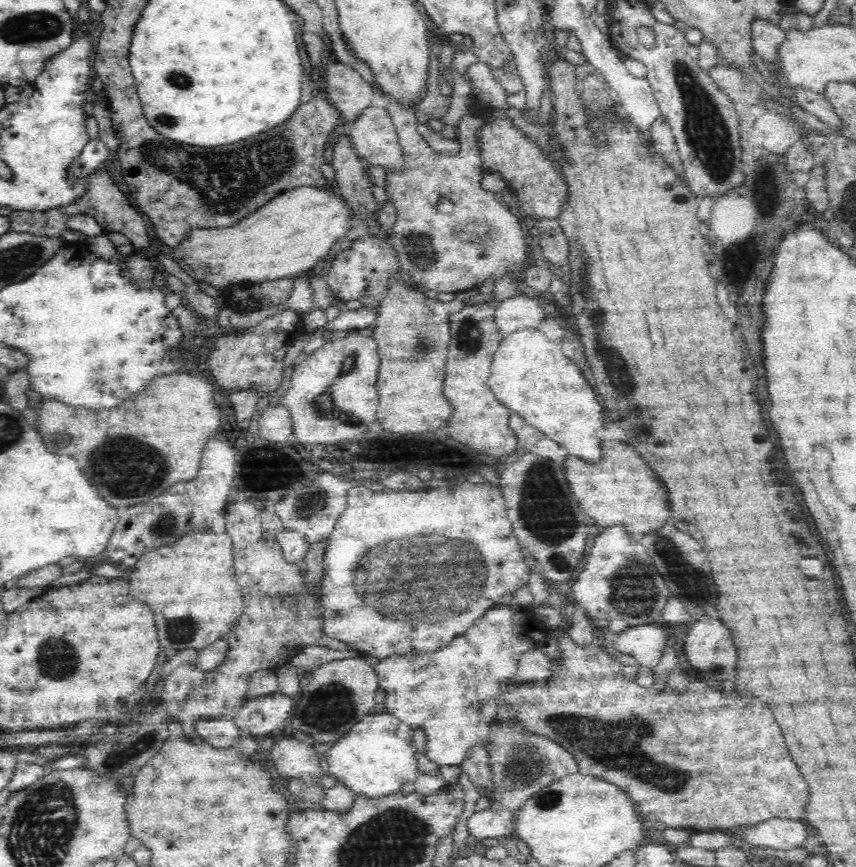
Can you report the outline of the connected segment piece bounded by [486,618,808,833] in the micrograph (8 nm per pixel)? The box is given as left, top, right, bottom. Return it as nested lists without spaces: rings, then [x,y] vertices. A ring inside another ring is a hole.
[[[564,618],[556,626],[552,628],[546,627],[544,633],[546,633],[547,637],[555,638],[558,644],[560,644],[560,647],[562,647],[564,661],[561,669],[557,673],[553,672],[550,678],[547,678],[542,683],[520,683],[519,685],[508,686],[505,691],[492,697],[490,702],[486,700],[486,706],[497,706],[499,709],[514,712],[517,722],[520,722],[526,730],[532,730],[546,735],[553,738],[560,745],[565,746],[565,749],[569,750],[570,754],[576,757],[578,766],[580,767],[580,773],[605,780],[610,784],[616,785],[620,790],[623,790],[630,799],[630,802],[634,805],[634,808],[636,808],[639,817],[643,816],[646,821],[664,822],[667,828],[686,829],[692,833],[753,825],[768,819],[792,818],[792,820],[800,820],[802,818],[802,810],[804,810],[806,798],[808,798],[806,782],[800,776],[796,764],[790,760],[790,754],[786,752],[786,744],[784,744],[782,732],[780,732],[774,716],[770,714],[768,706],[762,704],[758,698],[752,698],[752,700],[742,700],[742,698],[736,698],[736,696],[724,698],[720,690],[714,690],[714,688],[702,684],[701,680],[693,679],[690,679],[690,682],[687,684],[688,692],[684,696],[680,696],[680,698],[674,696],[670,688],[666,688],[662,692],[654,692],[654,688],[649,687],[648,692],[646,692],[644,687],[624,677],[624,664],[622,664],[622,661],[618,661],[616,657],[613,657],[604,648],[594,644],[588,644],[584,648],[576,646],[571,639],[570,622],[565,622]]]

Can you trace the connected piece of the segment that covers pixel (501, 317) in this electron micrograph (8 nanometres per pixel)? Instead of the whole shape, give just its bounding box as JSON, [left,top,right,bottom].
[495,294,546,337]

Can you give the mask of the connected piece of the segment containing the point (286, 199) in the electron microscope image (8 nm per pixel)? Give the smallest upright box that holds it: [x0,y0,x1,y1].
[169,186,353,293]

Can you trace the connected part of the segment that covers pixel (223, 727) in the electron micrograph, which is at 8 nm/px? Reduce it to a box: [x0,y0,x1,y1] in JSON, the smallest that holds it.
[193,718,238,749]

